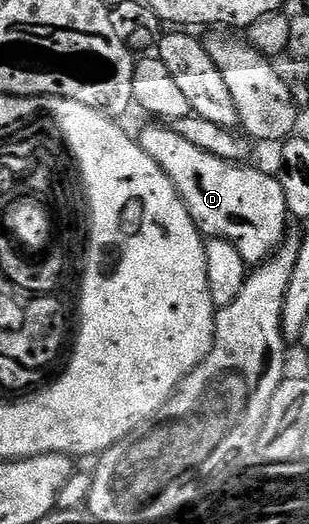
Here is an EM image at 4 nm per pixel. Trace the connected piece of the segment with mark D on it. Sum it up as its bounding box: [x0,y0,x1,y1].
[138,124,290,266]

